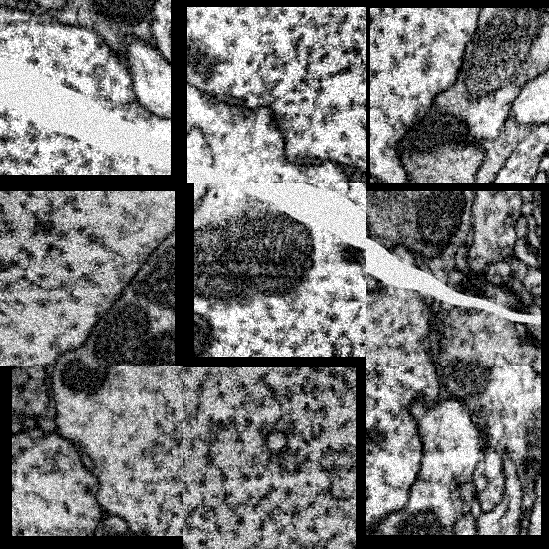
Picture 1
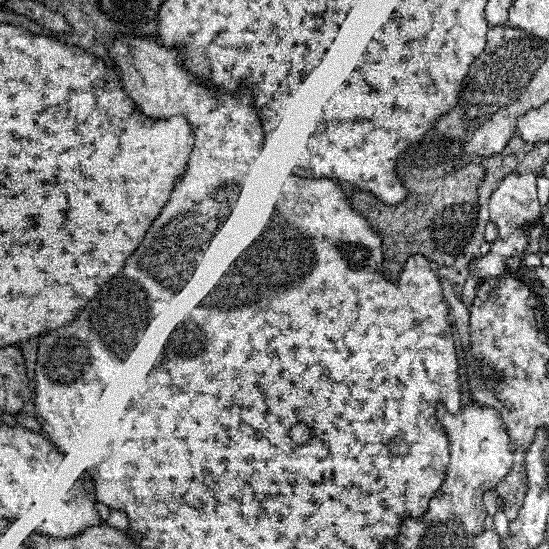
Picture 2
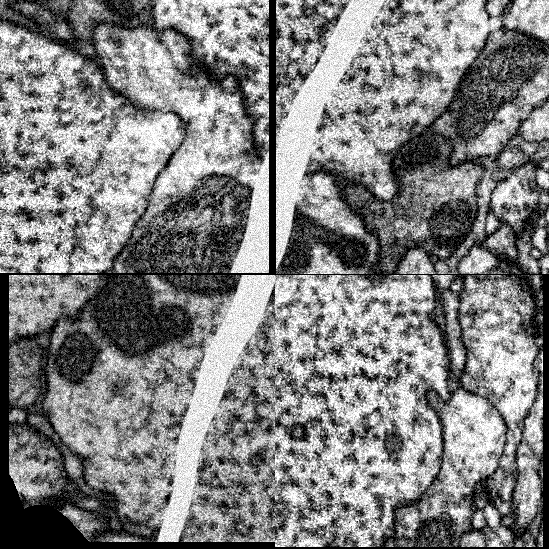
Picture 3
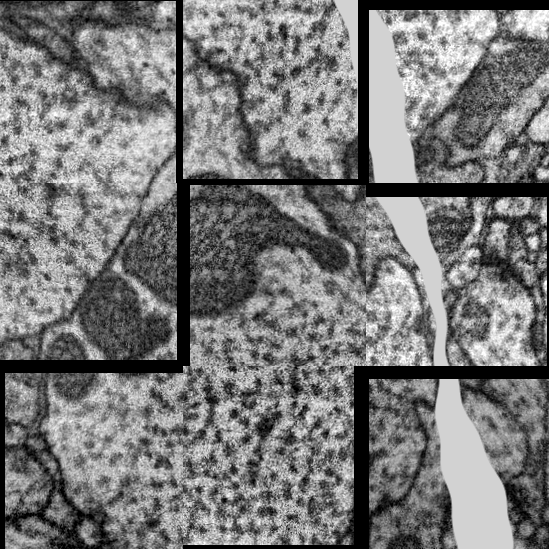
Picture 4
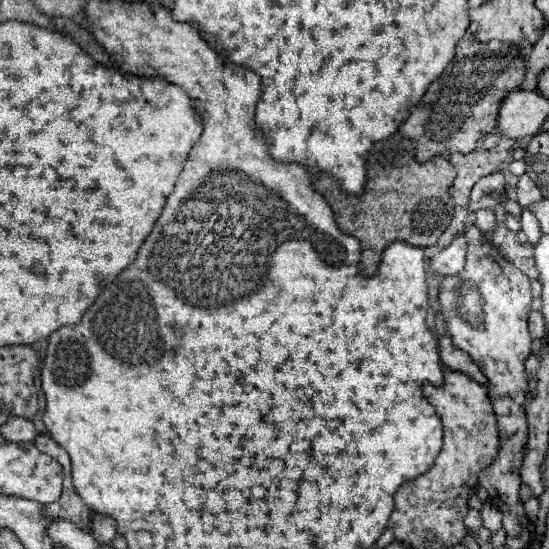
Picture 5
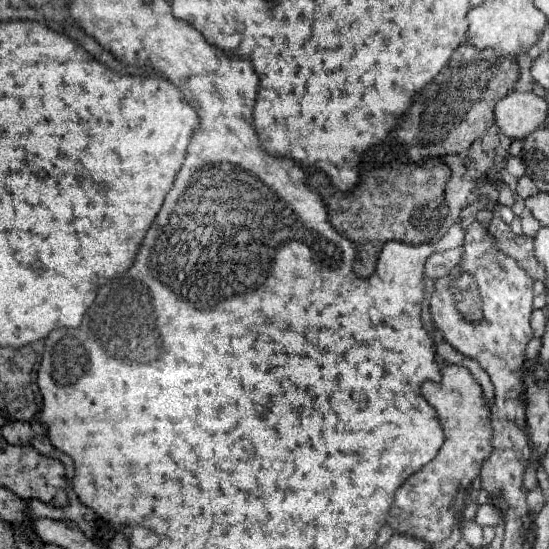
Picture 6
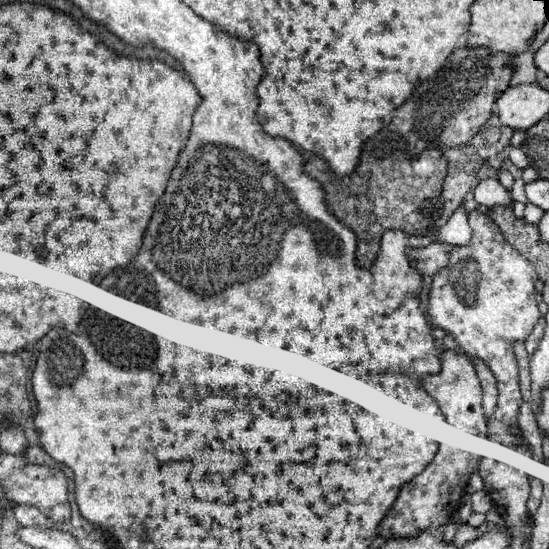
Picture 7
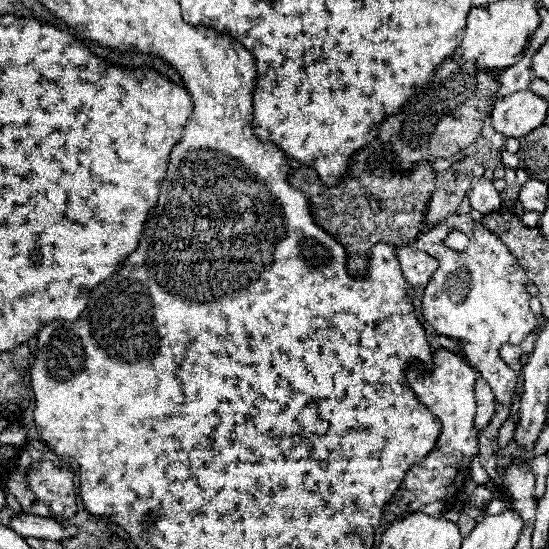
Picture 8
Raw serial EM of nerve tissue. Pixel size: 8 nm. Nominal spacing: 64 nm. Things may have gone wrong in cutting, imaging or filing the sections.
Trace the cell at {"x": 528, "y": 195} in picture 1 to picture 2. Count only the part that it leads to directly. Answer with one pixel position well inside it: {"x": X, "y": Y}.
{"x": 544, "y": 184}

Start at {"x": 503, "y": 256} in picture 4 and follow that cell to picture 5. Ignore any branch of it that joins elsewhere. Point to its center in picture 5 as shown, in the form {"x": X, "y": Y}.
{"x": 486, "y": 219}

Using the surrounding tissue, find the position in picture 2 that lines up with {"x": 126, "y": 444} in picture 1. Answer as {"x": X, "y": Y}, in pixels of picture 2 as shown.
{"x": 127, "y": 447}

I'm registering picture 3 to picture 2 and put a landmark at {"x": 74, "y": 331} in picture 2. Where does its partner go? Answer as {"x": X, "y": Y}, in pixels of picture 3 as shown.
{"x": 86, "y": 328}

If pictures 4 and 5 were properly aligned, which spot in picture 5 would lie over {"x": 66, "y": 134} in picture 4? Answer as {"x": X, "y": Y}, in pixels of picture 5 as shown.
{"x": 96, "y": 130}

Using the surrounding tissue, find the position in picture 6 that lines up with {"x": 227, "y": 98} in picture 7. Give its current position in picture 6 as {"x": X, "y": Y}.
{"x": 222, "y": 109}

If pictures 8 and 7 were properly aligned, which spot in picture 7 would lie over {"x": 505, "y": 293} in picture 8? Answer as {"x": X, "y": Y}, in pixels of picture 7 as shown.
{"x": 509, "y": 285}

